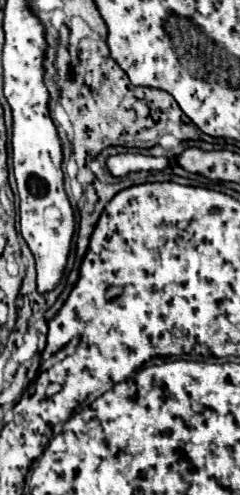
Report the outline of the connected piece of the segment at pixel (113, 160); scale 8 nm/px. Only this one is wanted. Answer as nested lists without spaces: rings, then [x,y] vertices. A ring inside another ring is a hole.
[[[114,154],[108,156],[106,160],[106,170],[110,176],[124,176],[130,172],[140,172],[140,170],[164,170],[168,166],[166,156],[144,156],[144,154]]]

